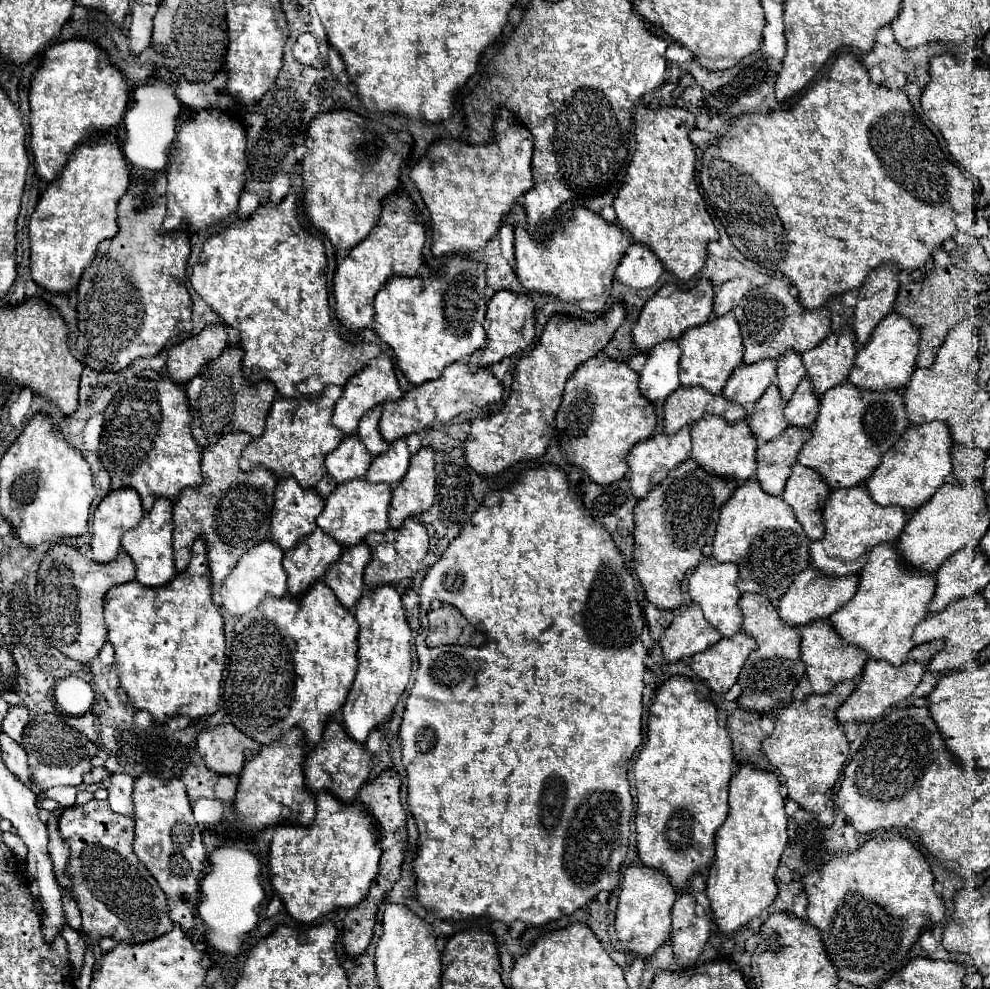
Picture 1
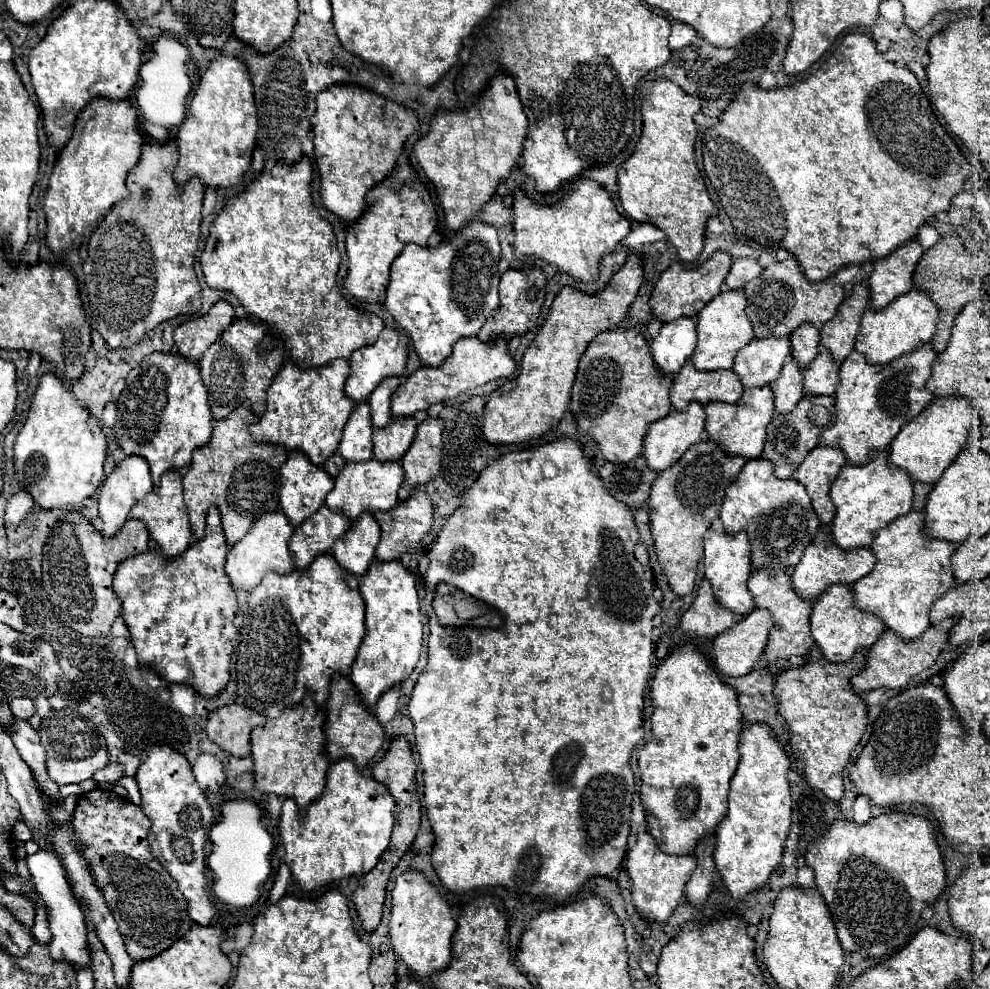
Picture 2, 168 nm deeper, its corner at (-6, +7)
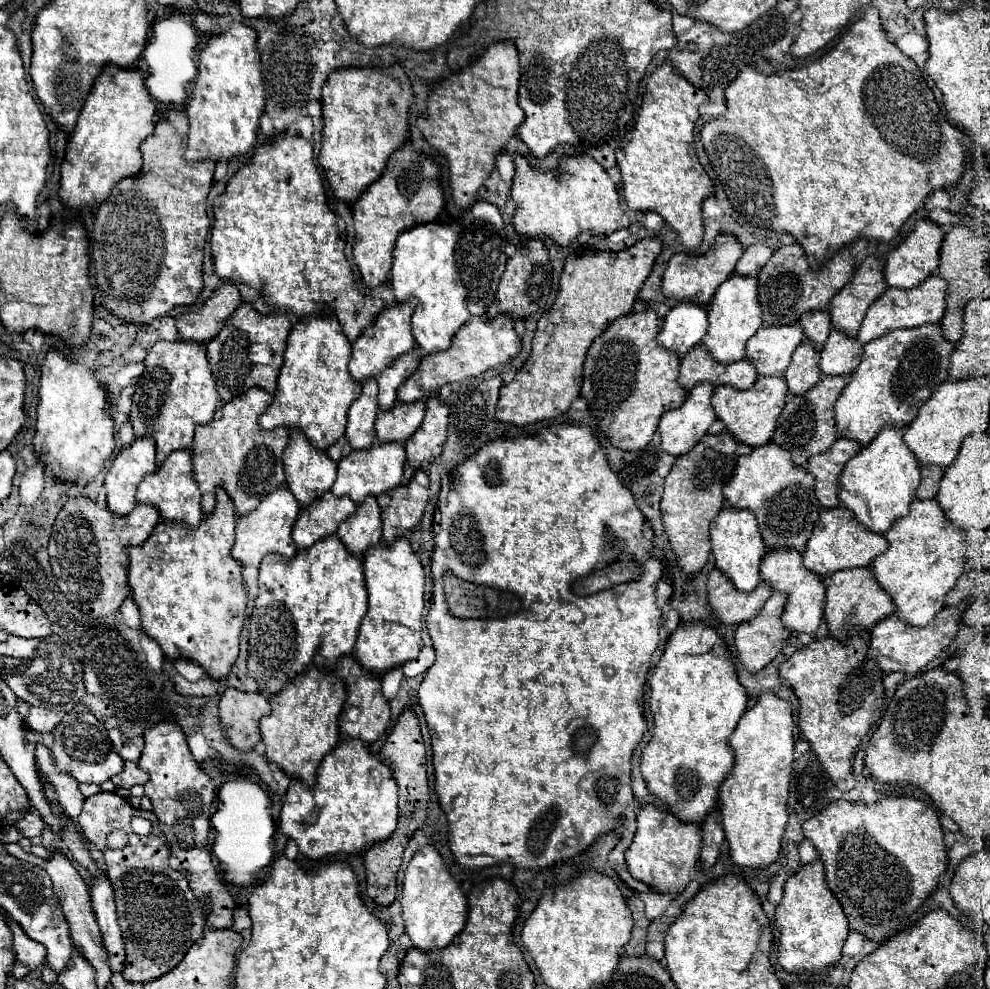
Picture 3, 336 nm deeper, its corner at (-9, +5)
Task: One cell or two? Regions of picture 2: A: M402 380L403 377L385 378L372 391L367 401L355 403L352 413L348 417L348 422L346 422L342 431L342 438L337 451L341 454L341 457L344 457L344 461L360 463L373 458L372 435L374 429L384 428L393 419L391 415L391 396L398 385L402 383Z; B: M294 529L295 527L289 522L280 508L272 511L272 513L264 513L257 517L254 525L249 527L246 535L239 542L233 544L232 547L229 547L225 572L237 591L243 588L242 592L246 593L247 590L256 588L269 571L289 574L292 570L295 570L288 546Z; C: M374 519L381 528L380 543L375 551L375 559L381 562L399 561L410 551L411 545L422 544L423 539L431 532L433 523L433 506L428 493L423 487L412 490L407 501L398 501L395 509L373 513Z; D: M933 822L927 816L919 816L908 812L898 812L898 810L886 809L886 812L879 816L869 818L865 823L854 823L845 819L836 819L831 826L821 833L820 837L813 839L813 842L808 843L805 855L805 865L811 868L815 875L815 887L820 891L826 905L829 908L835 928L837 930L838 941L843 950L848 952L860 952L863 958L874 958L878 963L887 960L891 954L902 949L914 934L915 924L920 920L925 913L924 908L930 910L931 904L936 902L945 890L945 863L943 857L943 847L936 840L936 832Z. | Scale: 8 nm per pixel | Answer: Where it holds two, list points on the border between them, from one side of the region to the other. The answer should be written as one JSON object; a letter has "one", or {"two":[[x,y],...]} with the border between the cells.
{"A":{"two":[[368,400],[371,424],[374,428]]},"B":"one","C":"one","D":"one"}

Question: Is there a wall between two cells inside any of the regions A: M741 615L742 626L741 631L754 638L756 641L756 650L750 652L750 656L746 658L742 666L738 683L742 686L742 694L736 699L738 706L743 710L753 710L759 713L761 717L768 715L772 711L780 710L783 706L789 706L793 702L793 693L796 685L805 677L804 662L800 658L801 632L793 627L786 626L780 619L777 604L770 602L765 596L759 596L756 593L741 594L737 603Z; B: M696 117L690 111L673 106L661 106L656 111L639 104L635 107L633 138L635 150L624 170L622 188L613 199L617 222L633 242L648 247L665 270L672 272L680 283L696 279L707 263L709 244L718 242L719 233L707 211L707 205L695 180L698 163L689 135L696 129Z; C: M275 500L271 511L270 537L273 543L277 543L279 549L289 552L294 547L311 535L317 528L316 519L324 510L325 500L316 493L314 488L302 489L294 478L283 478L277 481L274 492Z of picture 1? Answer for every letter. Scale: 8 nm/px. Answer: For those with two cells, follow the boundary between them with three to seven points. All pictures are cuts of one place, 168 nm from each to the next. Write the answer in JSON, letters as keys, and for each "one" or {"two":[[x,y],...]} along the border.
{"A":"one","B":"one","C":"one"}

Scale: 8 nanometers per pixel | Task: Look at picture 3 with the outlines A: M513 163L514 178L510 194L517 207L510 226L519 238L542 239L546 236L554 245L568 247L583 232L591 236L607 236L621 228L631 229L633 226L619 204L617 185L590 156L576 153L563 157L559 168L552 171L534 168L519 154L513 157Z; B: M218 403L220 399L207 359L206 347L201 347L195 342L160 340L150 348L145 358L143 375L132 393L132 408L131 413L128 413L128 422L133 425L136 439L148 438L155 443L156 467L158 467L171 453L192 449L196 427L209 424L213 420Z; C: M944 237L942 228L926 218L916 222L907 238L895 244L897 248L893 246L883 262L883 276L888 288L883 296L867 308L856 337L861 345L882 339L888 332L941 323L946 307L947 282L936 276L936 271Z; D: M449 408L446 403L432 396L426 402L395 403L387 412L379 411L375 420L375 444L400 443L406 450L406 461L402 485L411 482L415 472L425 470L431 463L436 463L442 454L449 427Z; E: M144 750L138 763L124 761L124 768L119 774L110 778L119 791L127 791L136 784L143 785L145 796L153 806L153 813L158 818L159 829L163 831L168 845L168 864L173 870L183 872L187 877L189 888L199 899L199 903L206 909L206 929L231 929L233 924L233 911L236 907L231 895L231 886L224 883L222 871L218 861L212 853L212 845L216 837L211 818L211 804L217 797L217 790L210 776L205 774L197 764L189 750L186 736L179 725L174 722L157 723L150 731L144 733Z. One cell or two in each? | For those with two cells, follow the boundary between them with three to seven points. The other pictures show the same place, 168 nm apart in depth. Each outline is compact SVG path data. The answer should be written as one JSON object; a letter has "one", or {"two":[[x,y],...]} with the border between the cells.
{"A":"one","B":"one","C":{"two":[[935,273],[930,273],[917,285],[910,288],[888,287]]},"D":{"two":[[425,402],[422,421],[404,444]]},"E":{"two":[[138,763],[138,766],[148,776],[143,785]]}}

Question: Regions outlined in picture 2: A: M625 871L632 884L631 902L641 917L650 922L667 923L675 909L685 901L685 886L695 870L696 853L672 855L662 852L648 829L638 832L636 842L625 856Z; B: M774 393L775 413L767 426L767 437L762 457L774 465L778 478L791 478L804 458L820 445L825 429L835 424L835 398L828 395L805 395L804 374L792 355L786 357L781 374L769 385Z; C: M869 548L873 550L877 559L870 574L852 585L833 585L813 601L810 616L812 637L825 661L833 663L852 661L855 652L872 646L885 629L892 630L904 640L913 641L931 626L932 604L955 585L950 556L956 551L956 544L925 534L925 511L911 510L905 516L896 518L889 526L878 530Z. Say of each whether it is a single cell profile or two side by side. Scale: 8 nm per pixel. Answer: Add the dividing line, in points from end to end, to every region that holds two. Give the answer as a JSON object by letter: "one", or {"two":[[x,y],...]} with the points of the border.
{"A":"one","B":{"two":[[805,395],[789,412],[783,414],[775,413]]},"C":{"two":[[851,585],[852,602],[859,609],[876,615],[883,622],[885,628]]}}

